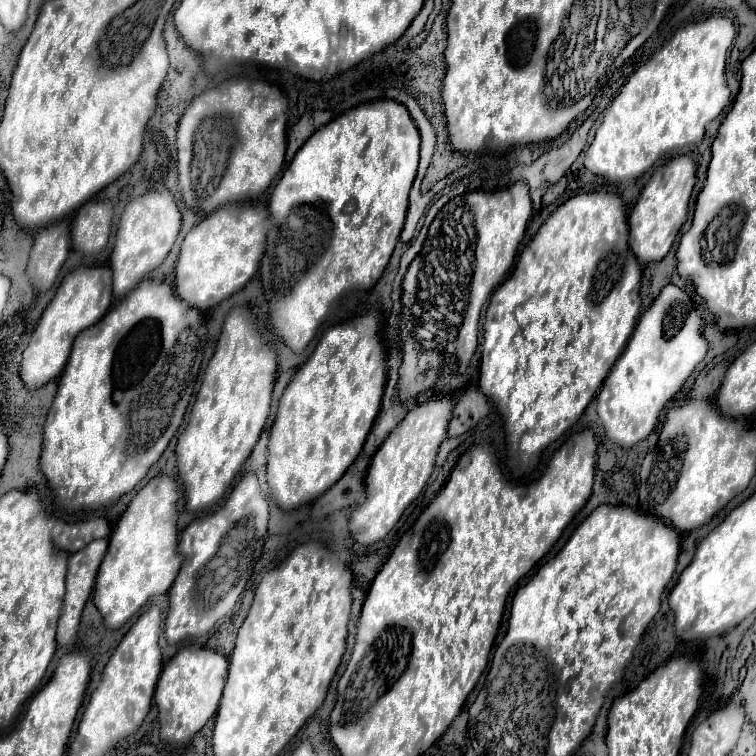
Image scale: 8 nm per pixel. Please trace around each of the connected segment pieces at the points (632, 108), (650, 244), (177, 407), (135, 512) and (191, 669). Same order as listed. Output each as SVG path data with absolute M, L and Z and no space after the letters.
M710 16L680 28L648 62L624 84L608 106L584 166L608 180L640 178L668 150L682 148L704 138L704 126L712 122L730 100L726 84L726 52L734 40L734 22L726 16Z
M676 156L670 162L666 162L664 166L654 170L652 178L640 192L640 198L628 220L630 248L642 264L658 262L668 254L682 224L686 222L688 202L690 202L694 184L696 184L696 162L690 156Z
M154 278L142 280L134 292L126 294L98 324L78 334L44 424L40 456L40 470L62 508L110 506L120 496L134 490L146 476L182 424L194 392L198 352L204 348L204 338L206 326L198 310L176 296L172 282Z
M170 476L152 478L128 504L120 516L108 544L108 552L100 564L94 586L94 604L104 616L104 624L112 630L122 628L146 602L156 594L170 590L180 566L176 502L180 498L178 484Z
M200 646L180 648L176 656L170 662L166 662L156 686L154 702L160 710L160 720L168 726L182 728L186 734L196 734L216 714L226 676L228 676L226 656Z

